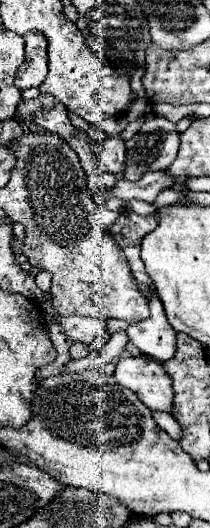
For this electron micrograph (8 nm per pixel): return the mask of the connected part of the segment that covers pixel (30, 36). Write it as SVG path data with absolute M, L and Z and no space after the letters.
M28 32L24 34L26 40L26 60L16 72L16 86L20 90L40 86L42 80L48 74L48 52L46 52L46 40L40 36L40 32Z

